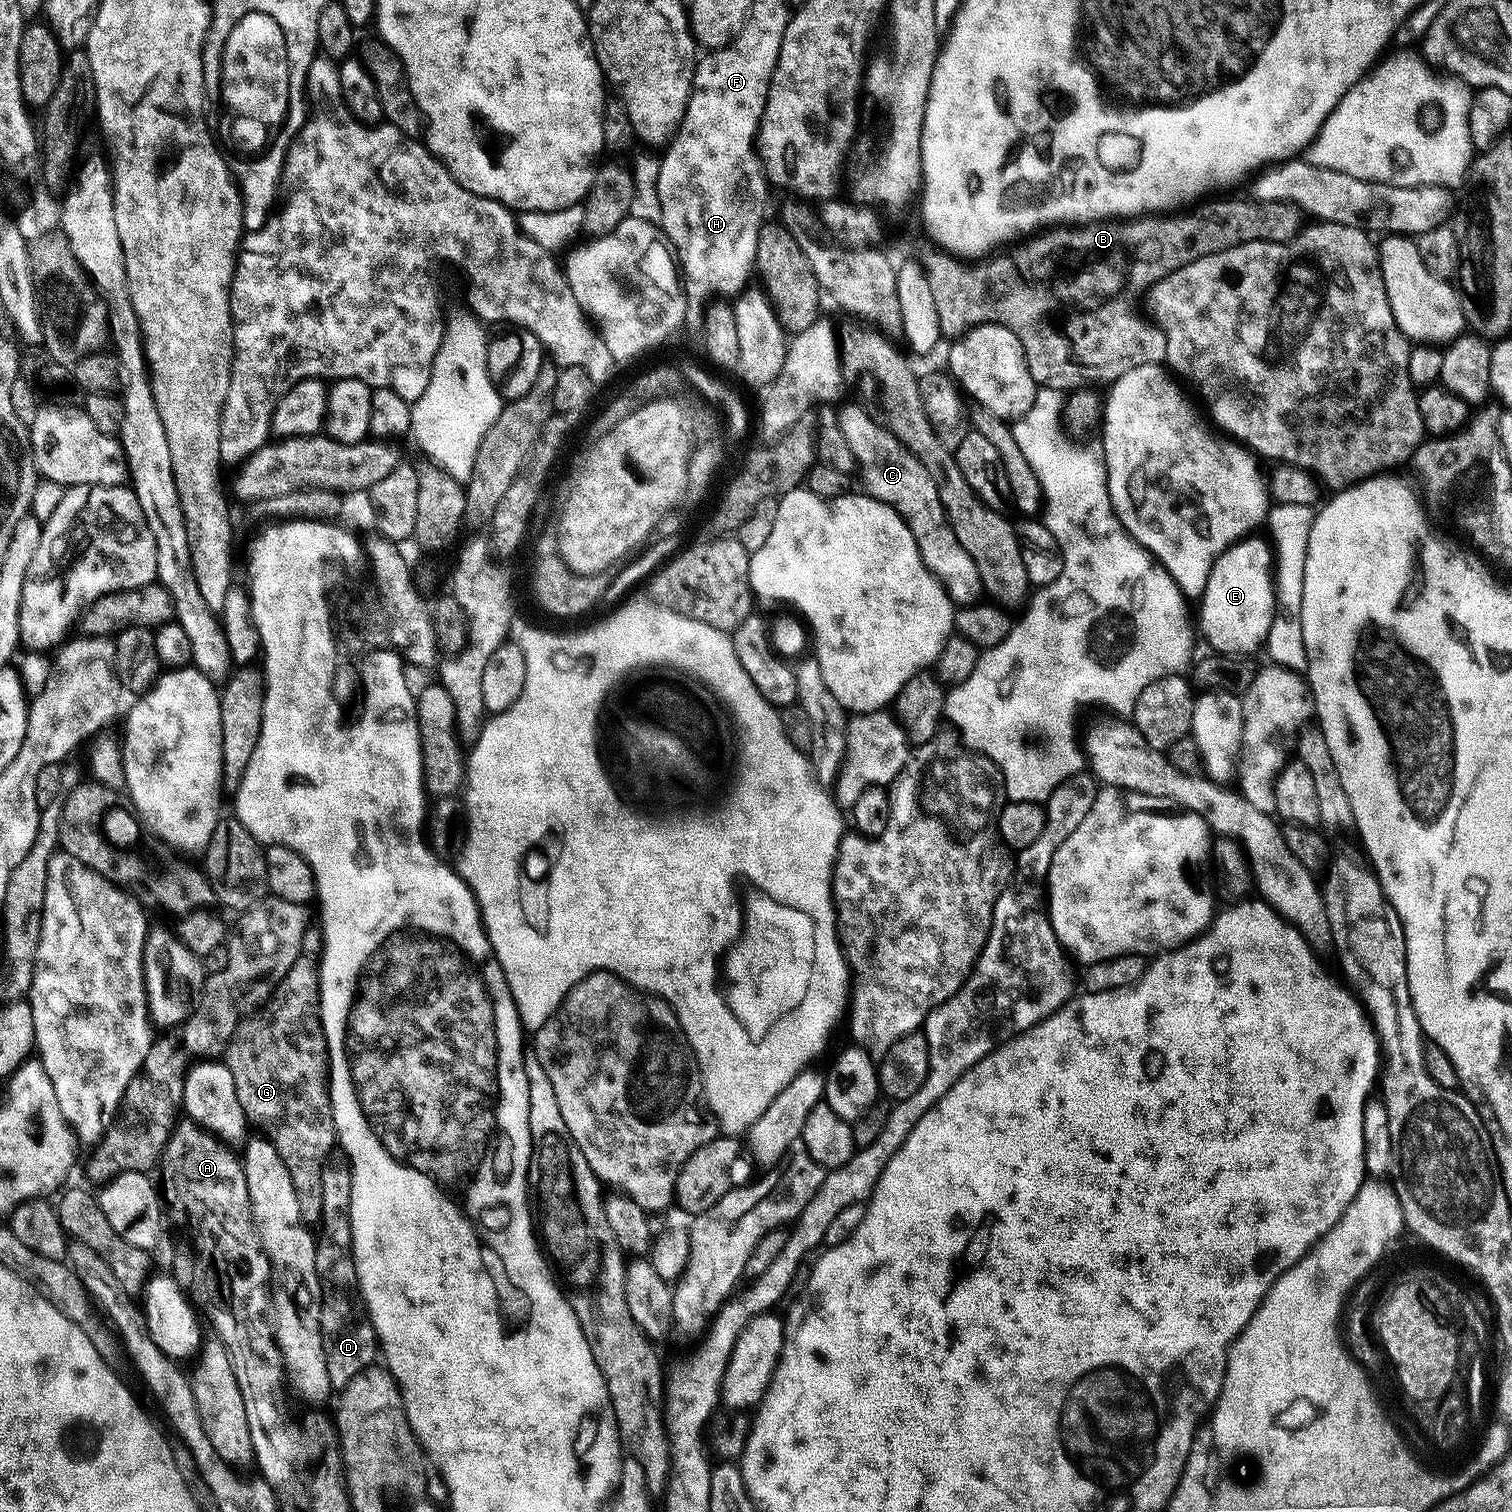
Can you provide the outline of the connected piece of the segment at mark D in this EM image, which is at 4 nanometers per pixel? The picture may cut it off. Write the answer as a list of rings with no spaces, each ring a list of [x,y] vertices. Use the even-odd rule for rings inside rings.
[[[320,1254],[316,1257],[316,1270],[320,1274],[320,1333],[326,1354],[326,1374],[333,1389],[343,1390],[358,1373],[377,1363],[376,1328],[368,1317],[351,1259],[344,1258],[336,1265],[330,1257]]]

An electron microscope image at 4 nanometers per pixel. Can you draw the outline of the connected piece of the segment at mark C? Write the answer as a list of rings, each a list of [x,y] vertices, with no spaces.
[[[848,404],[845,408],[841,407],[839,413],[842,434],[846,434],[850,450],[854,450],[858,476],[864,479],[864,484],[868,487],[865,488],[867,495],[888,504],[908,524],[922,562],[948,589],[948,597],[953,605],[977,603],[984,592],[978,566],[974,566],[974,558],[970,558],[970,554],[962,550],[954,530],[948,524],[944,507],[938,498],[938,490],[930,474],[926,474],[926,466],[922,466],[922,462],[918,462],[918,458],[914,458],[908,447],[900,443],[883,423],[875,424],[866,409]]]

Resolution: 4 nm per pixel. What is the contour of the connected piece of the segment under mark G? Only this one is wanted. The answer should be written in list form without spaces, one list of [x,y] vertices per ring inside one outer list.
[[[298,962],[294,965],[285,976],[279,977],[276,989],[272,992],[272,997],[257,1010],[253,1016],[245,1015],[241,1019],[240,1025],[236,1027],[236,1033],[233,1034],[232,1040],[228,1043],[228,1048],[222,1054],[222,1062],[229,1068],[230,1074],[234,1078],[234,1087],[237,1090],[238,1102],[249,1121],[260,1122],[259,1131],[263,1133],[267,1140],[277,1148],[278,1154],[281,1155],[282,1162],[290,1170],[290,1178],[294,1182],[294,1190],[298,1198],[298,1210],[300,1211],[301,1221],[305,1225],[312,1226],[312,1223],[319,1221],[324,1215],[324,1190],[326,1187],[326,1175],[324,1176],[324,1159],[328,1156],[328,1151],[333,1151],[338,1137],[336,1127],[332,1121],[332,1097],[328,1095],[328,1086],[330,1083],[330,1061],[328,1059],[328,1040],[324,1037],[324,1024],[320,1021],[320,969],[315,963],[304,964]]]

